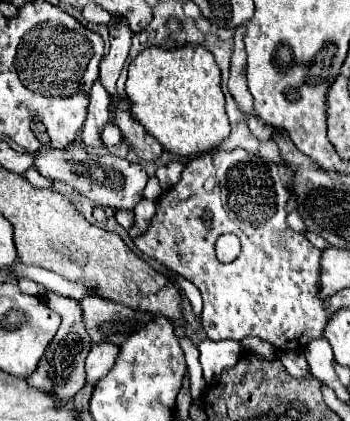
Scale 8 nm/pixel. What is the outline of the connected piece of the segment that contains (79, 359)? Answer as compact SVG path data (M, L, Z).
M47 295L47 305L49 309L53 309L55 313L61 315L61 327L57 331L57 335L53 337L51 345L47 347L43 359L39 361L39 367L35 369L33 375L29 375L25 381L35 387L41 389L45 393L51 393L53 397L57 397L61 403L67 403L75 397L77 391L81 391L81 387L85 385L85 359L89 355L91 349L91 339L81 323L81 311L79 311L79 301L75 299L67 299L67 297L59 297L59 295Z

